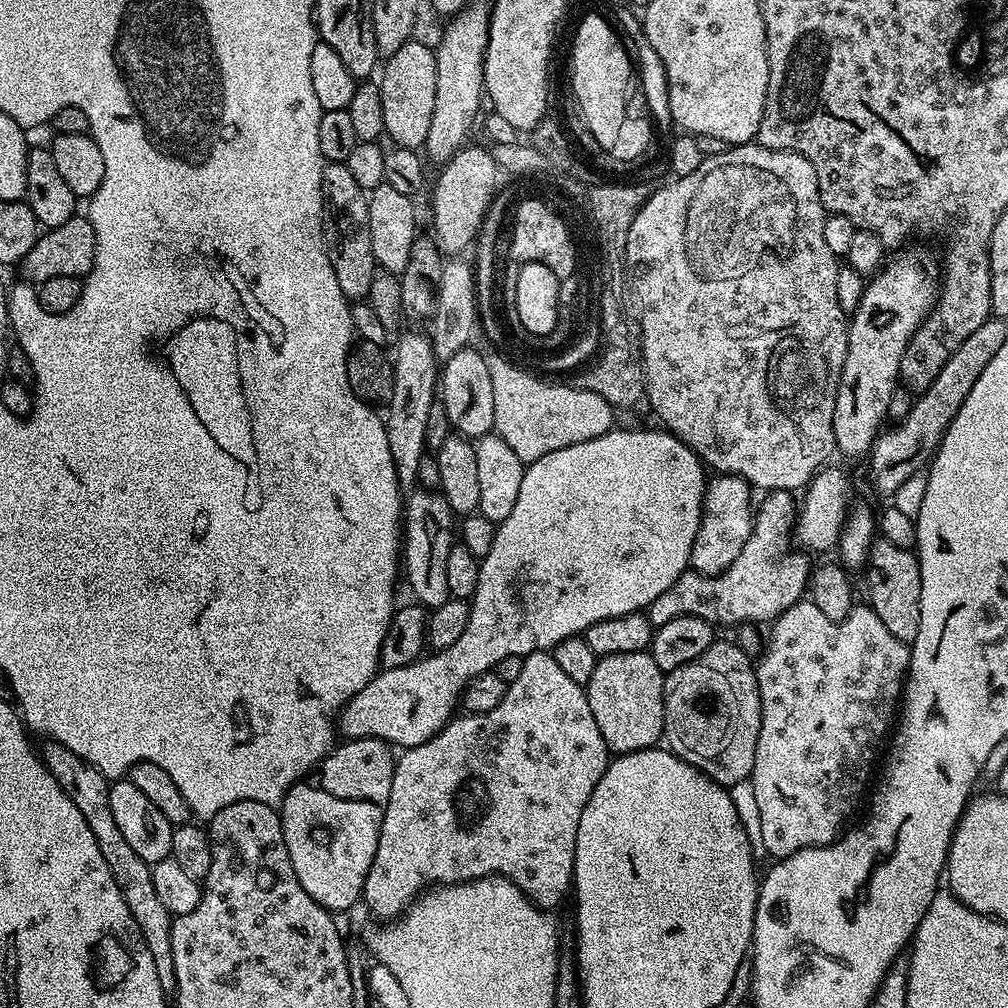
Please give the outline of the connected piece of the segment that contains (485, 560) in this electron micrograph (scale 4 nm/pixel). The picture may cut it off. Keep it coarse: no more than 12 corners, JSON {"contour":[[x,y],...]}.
{"contour":[[614,426],[527,465],[462,638],[377,671],[339,735],[434,738],[552,632],[689,571],[704,472]]}

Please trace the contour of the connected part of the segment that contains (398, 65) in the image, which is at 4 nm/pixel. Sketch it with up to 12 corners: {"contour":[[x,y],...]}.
{"contour":[[407,40],[379,76],[387,139],[423,149],[435,51]]}

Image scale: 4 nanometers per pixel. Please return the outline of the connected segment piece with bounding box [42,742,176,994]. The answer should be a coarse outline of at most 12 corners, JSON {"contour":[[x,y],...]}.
{"contour":[[55,742],[42,759],[78,806],[130,906],[165,994],[174,919],[150,865],[122,838],[109,777]]}

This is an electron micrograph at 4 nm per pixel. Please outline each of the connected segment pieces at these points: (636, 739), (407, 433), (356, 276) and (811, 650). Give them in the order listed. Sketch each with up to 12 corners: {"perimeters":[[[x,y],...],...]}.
{"perimeters":[[[647,651],[597,659],[586,691],[609,753],[664,735]],[[408,332],[391,357],[383,417],[401,489],[417,487],[430,404],[432,341]],[[325,163],[324,243],[349,302],[378,265],[368,192],[347,163]],[[802,598],[755,661],[764,852],[841,835],[910,648]]]}

